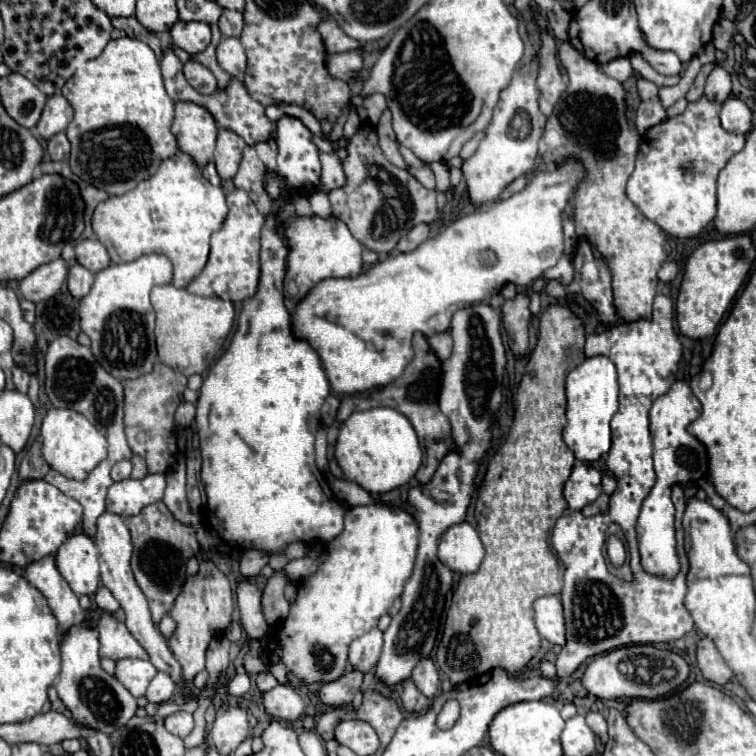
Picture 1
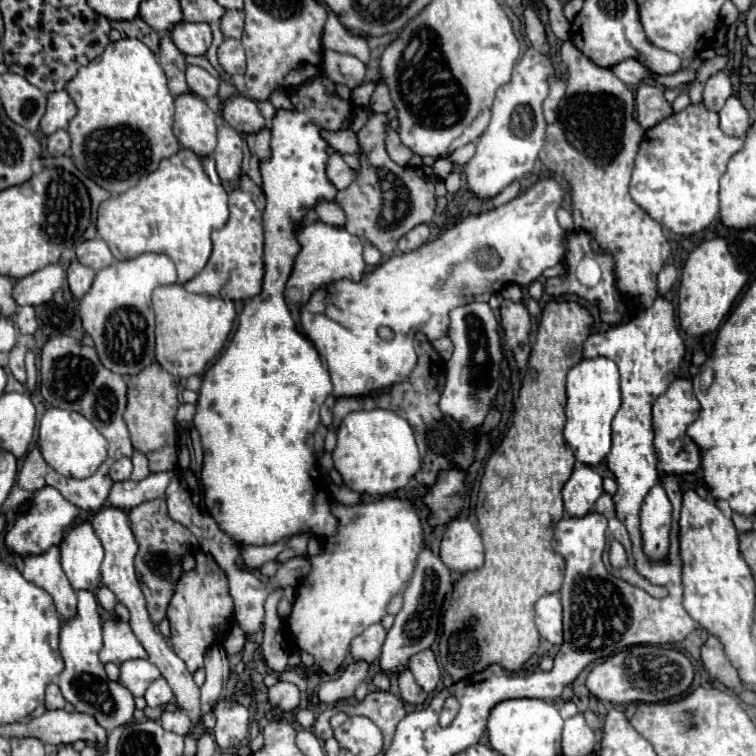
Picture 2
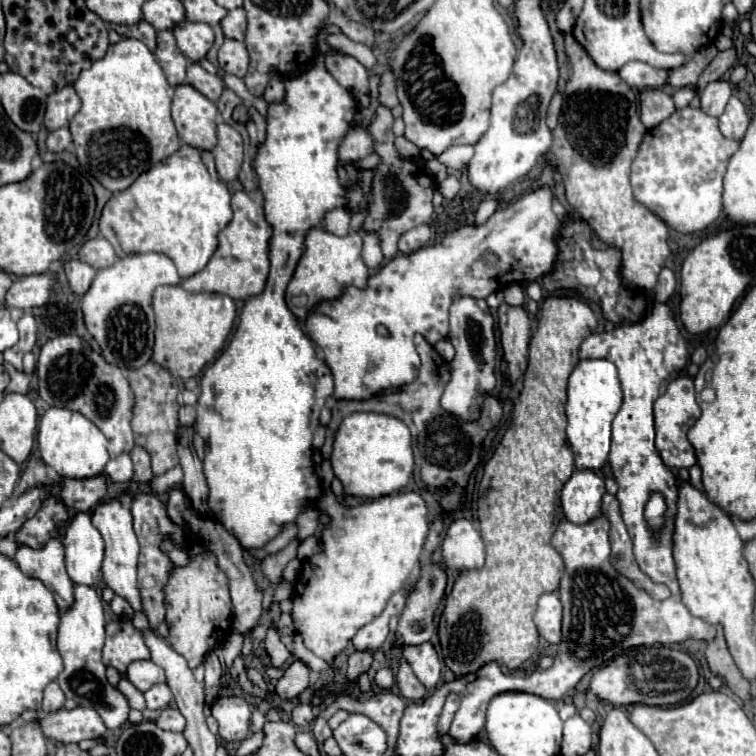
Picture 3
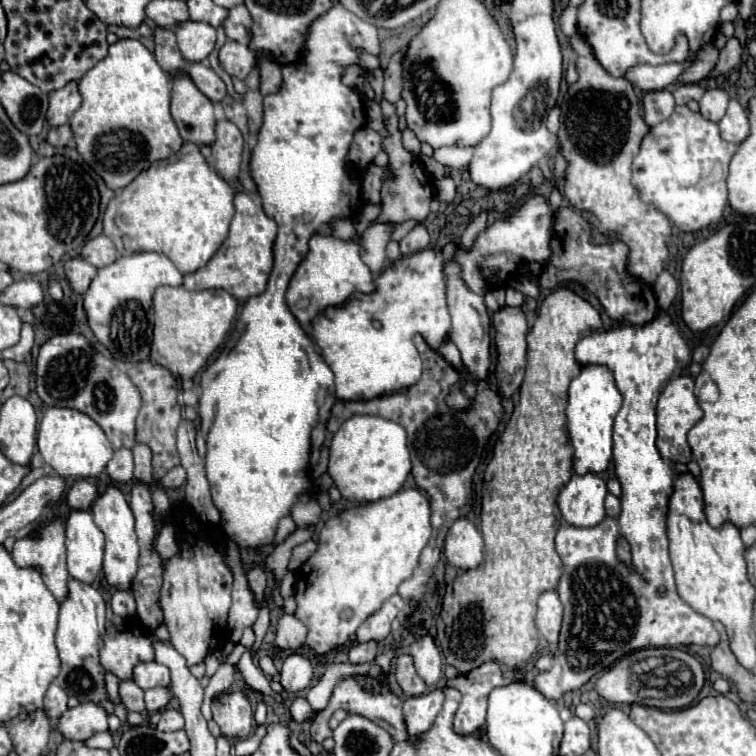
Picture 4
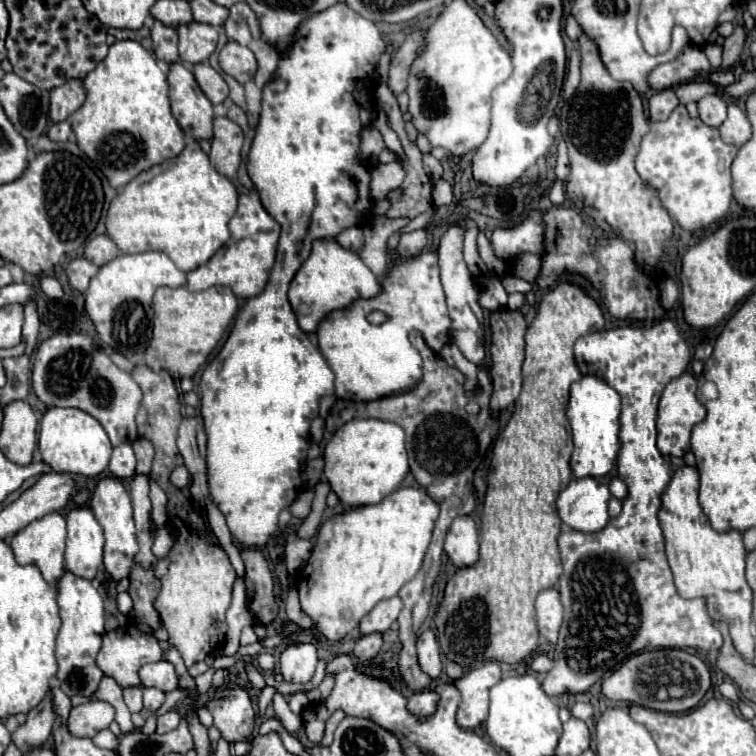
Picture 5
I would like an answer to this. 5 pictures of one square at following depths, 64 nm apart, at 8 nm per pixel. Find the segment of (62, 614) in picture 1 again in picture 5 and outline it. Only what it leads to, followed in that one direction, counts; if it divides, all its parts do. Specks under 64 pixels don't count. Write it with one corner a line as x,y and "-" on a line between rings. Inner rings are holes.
52,512
52,514
42,516
36,522
30,522
26,528
22,528
12,538
10,548
14,552
16,562
38,566
40,572
42,572
42,576
44,576
44,580
48,582
48,586
56,588
58,582
60,582
60,578
66,572
66,566
64,566
64,542
66,542
66,520
58,512

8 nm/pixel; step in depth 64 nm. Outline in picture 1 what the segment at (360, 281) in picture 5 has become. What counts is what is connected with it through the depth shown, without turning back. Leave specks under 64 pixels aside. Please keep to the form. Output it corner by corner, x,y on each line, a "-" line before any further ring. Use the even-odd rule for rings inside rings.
296,216
284,228
288,240
288,258
286,258
286,278
284,292
290,300
302,300
318,282
324,278
350,278
358,276
362,270
362,244
350,234
348,226
330,216

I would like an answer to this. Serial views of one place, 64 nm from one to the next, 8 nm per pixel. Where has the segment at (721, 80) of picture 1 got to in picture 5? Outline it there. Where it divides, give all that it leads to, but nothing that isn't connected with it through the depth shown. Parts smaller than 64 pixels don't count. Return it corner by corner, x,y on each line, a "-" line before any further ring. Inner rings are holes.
706,94
700,102
698,102
698,112
704,124
718,128
724,118
726,118
726,102
720,94

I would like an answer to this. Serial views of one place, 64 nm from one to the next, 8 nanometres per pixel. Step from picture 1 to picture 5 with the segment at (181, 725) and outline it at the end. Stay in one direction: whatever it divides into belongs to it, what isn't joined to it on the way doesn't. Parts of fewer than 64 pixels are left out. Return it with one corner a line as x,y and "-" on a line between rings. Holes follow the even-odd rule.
170,710
170,712
166,712
164,716
160,716
160,718
158,718
158,730
156,730
156,732
158,732
158,734
164,734
164,732
170,732
170,730
178,728
180,720
182,720
182,716
180,716
178,712

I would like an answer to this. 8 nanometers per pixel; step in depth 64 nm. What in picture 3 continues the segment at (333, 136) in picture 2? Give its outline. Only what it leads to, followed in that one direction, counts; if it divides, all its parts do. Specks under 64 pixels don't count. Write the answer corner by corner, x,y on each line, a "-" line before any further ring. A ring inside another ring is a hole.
352,128
348,130
348,134
342,138
340,146
338,146
338,158
344,162
352,162
352,160
360,160
364,156
368,156
372,152
372,138
368,134
366,128

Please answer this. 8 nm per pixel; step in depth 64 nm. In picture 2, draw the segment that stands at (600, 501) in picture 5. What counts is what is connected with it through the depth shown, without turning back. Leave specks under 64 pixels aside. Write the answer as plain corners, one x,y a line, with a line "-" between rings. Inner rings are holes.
576,464
570,480
564,484
564,510
570,516
584,516
602,494
602,478
586,464

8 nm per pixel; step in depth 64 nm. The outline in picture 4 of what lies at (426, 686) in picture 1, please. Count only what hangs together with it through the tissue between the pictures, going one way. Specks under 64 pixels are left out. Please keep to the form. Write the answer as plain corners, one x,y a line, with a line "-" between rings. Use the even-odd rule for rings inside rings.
432,636
418,638
410,648
404,648
406,654
412,656
418,676
428,684
434,686
442,676
442,658
432,640

